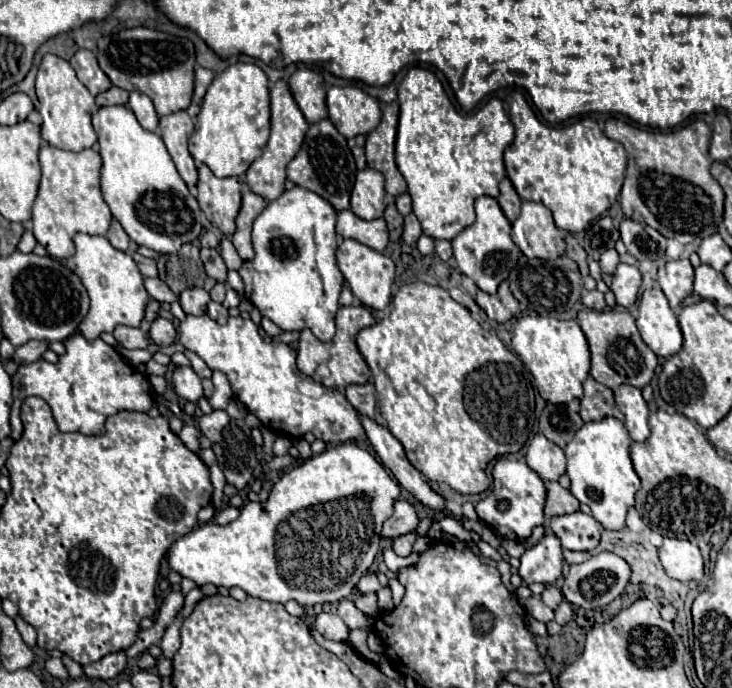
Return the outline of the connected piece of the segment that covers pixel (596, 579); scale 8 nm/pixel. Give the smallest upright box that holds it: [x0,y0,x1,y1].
[562,552,632,610]

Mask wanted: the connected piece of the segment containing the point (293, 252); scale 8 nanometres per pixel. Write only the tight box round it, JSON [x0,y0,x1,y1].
[238,186,344,342]

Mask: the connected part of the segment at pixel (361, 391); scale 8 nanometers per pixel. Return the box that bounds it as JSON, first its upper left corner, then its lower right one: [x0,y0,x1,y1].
[346,382,376,418]

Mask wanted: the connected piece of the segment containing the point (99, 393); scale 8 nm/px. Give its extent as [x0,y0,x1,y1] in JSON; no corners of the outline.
[10,334,154,440]

